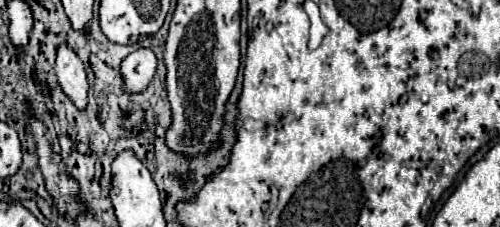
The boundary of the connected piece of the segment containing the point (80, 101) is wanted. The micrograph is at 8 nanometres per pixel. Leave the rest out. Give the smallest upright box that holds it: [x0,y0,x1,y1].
[55,43,89,107]

